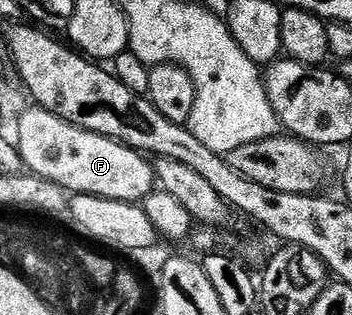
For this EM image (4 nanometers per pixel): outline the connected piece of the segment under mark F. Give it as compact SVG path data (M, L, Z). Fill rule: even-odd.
M37 107L22 109L18 118L16 146L23 166L33 176L56 183L74 195L87 193L113 201L142 203L155 192L154 166L135 149L104 135L84 131Z

